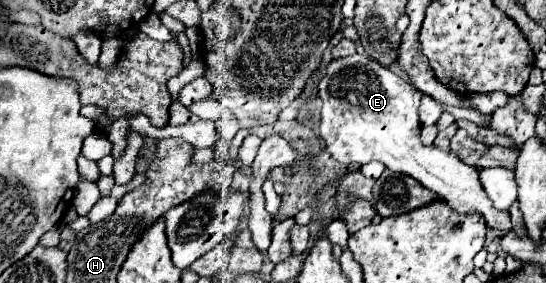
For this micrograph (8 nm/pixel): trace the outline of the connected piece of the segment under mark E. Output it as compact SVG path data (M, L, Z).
M364 52L334 58L328 62L326 76L320 82L320 98L320 138L326 142L326 150L334 160L358 166L378 160L392 172L416 178L422 186L444 198L454 210L480 212L486 218L486 224L498 230L512 228L510 214L496 210L492 200L484 194L474 166L460 162L452 152L422 146L418 120L422 92L402 80L396 72L370 60Z

